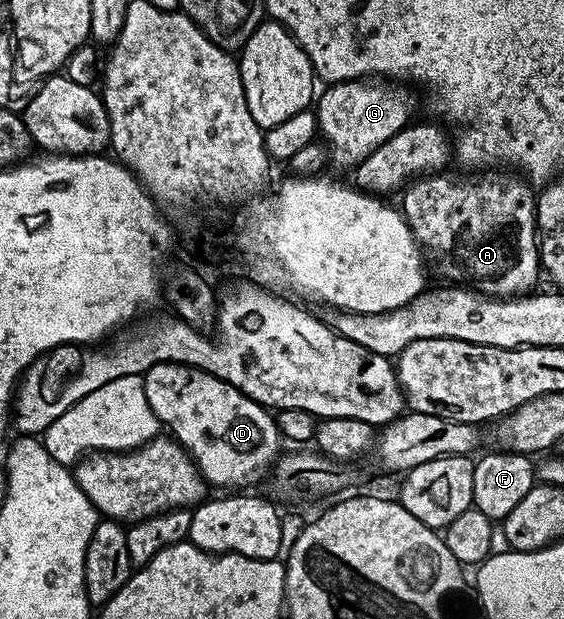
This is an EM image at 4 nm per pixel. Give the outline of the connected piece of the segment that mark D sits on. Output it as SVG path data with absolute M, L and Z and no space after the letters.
M159 362L142 377L154 416L196 461L205 482L213 487L252 488L267 474L269 477L282 454L280 429L269 407L250 400L234 384L180 362Z

